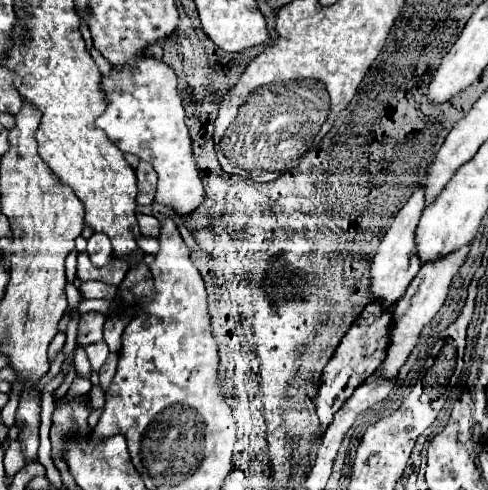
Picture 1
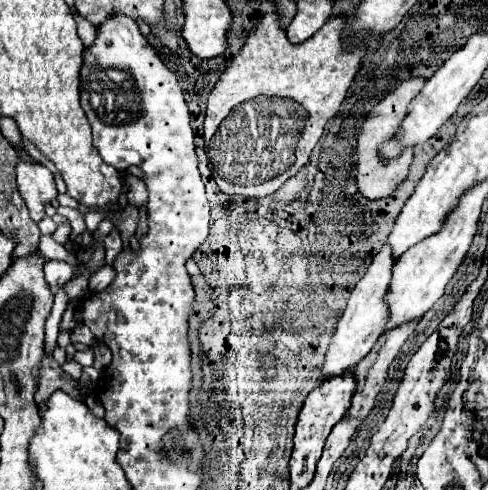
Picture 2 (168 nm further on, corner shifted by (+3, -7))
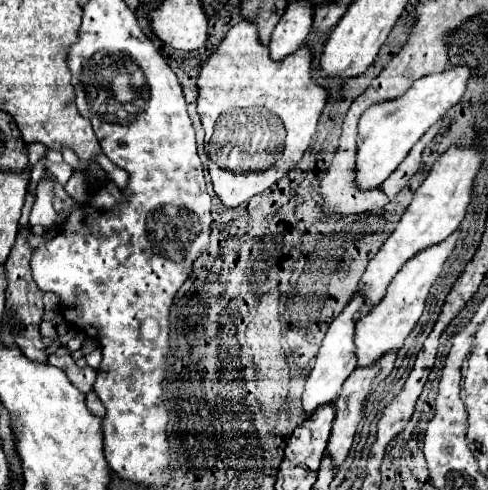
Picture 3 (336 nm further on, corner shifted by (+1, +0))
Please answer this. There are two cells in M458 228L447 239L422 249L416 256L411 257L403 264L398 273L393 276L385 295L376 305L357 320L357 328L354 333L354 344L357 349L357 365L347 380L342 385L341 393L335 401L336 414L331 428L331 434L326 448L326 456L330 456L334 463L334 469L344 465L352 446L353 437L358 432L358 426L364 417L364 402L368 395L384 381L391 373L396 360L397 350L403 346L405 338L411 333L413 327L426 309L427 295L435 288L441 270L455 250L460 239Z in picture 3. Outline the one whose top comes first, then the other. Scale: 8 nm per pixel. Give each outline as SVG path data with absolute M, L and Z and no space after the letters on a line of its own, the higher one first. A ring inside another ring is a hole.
M458 228L444 241L422 249L416 256L408 259L398 273L393 276L382 299L376 305L372 305L364 317L357 320L354 344L357 347L355 352L358 366L371 365L380 360L381 356L387 352L397 351L403 346L405 338L422 317L421 315L426 309L427 295L431 289L435 288L441 270L444 269L446 262L455 250L460 233L460 228Z
M392 350L392 352L387 352L387 354L381 356L380 360L375 361L371 365L356 367L342 385L341 393L335 401L336 414L334 414L331 434L325 454L326 456L330 456L334 463L334 469L337 470L344 465L350 453L352 443L354 442L353 437L356 435L356 432L358 432L358 426L364 417L364 402L366 402L368 395L391 373L395 364L396 354L397 351Z

